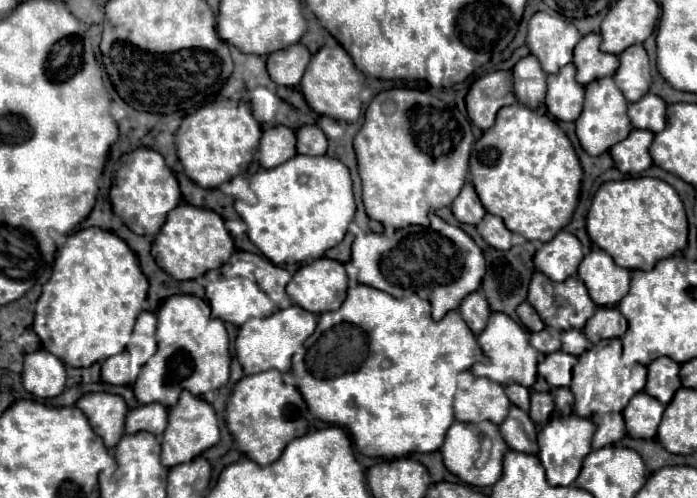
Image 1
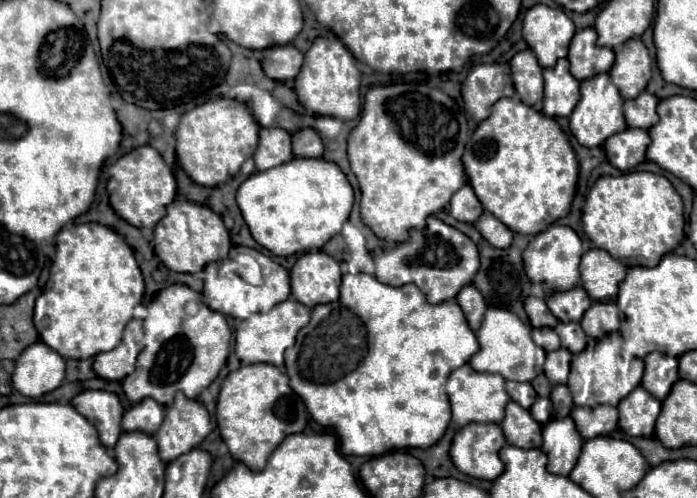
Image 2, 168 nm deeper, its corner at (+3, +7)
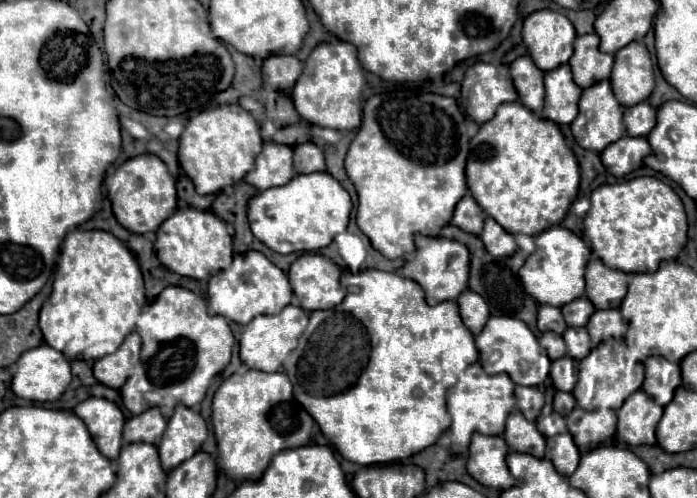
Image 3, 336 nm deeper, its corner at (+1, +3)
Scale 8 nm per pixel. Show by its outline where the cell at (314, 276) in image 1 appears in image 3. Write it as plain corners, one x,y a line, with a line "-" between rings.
317,253
297,257
289,269
293,293
305,311
331,309
343,301
345,291
341,291
339,275
339,267

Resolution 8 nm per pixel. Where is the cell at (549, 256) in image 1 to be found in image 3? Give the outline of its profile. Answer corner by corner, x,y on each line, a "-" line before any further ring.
551,227
539,235
533,237
535,251
527,257
523,267
519,269
519,279
525,287
525,291
539,303
539,305
553,305
563,307
579,297
585,295
585,265
589,261
591,249
573,235
565,227

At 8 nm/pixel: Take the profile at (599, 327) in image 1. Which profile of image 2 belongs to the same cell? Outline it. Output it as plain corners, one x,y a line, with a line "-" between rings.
593,303
581,319
581,327
589,337
601,337
619,329
619,309
615,303

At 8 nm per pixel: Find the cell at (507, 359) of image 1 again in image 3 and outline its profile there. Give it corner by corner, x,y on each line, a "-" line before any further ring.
491,317
487,321
487,327
477,335
475,341
479,349
479,361
487,373
507,373
517,385
540,385
546,381
543,378
546,378
545,374
550,371
551,361
539,351
537,337
523,321

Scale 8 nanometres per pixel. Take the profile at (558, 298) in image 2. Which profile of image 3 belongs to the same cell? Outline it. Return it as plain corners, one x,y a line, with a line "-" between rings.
581,297
581,299
567,303
561,311
569,327
585,327
589,317
595,313
595,307
587,297

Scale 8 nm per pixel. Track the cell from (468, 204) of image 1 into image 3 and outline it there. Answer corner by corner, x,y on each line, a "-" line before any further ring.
465,195
459,203
457,203
457,209
455,209
455,215
453,215
453,225
467,231
467,233
473,233
473,235
479,235
481,229
483,229
483,221
485,221
485,213
481,211
481,207
473,201
471,195

